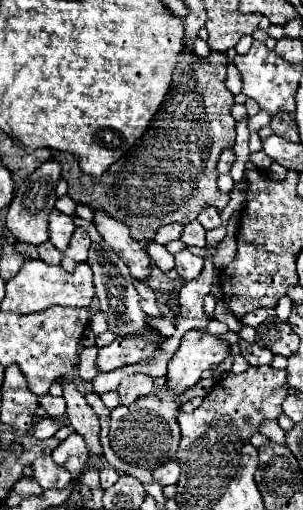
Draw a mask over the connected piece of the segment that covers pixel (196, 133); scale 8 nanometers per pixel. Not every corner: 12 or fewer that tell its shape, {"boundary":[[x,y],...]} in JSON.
{"boundary":[[189,59],[101,177],[53,151],[67,195],[151,241],[221,211],[227,63]]}

